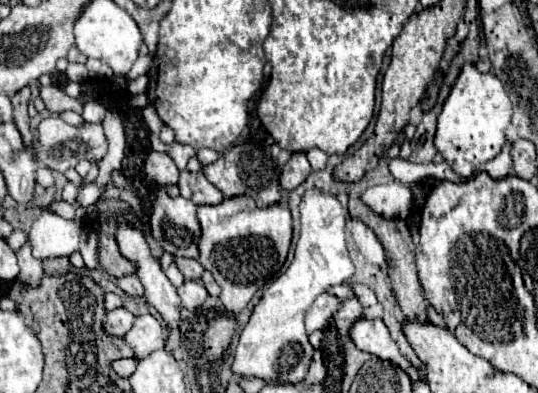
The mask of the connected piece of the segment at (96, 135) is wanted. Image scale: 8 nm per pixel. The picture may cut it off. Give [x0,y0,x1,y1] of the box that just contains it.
[33,115,107,173]

